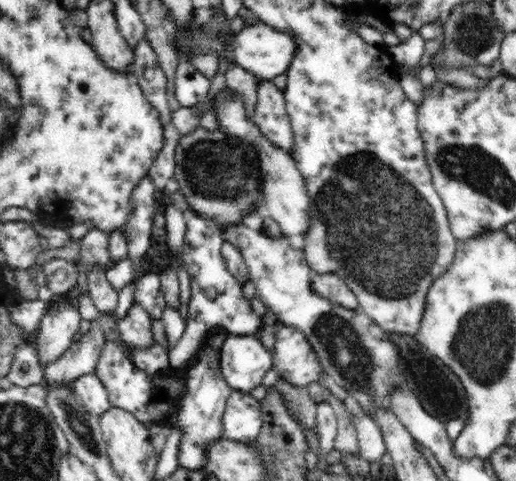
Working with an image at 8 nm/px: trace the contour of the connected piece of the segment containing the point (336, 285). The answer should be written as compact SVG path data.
M314 273L312 276L312 287L315 289L315 294L321 298L332 302L333 304L342 305L347 309L356 309L358 307L355 293L351 292L350 287L347 287L343 281L335 273Z

